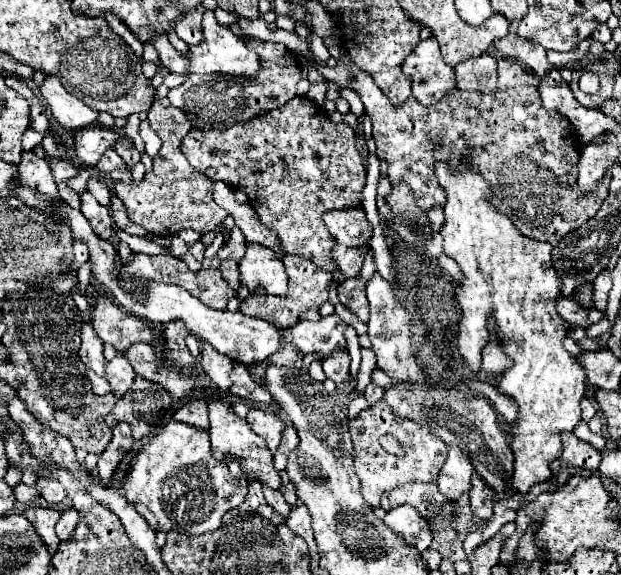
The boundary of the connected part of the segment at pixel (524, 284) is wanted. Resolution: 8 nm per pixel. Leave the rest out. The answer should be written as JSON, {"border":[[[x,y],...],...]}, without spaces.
{"border":[[[446,163],[436,165],[436,177],[446,191],[446,225],[440,231],[444,237],[444,255],[452,257],[460,269],[464,279],[456,289],[456,299],[462,309],[462,319],[458,323],[458,351],[460,357],[466,361],[470,371],[478,373],[482,363],[482,349],[490,339],[488,331],[488,317],[496,323],[496,337],[508,357],[514,359],[512,369],[498,377],[496,391],[510,397],[518,405],[518,421],[512,425],[512,441],[510,449],[514,453],[514,475],[512,475],[512,489],[516,493],[528,493],[528,489],[536,483],[546,481],[552,477],[550,461],[556,459],[562,451],[560,433],[572,431],[580,423],[580,399],[584,397],[584,369],[576,363],[576,359],[562,349],[562,341],[566,339],[568,331],[564,329],[564,319],[556,313],[556,299],[560,297],[562,279],[556,275],[552,265],[552,245],[528,239],[514,229],[512,221],[506,215],[498,215],[494,205],[488,203],[488,195],[492,193],[490,185],[480,177],[480,173],[462,167],[452,169]]]}

